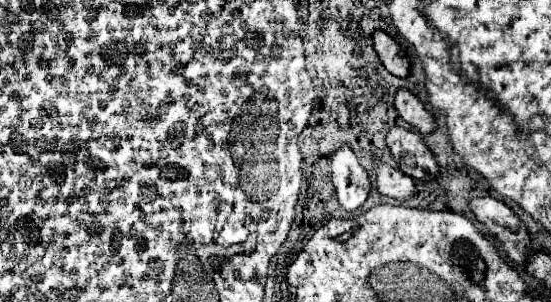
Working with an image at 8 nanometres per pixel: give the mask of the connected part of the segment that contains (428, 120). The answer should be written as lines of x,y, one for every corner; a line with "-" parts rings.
401,87
395,95
395,109
399,117
403,117
407,123
417,127
419,133
427,135
435,129
435,119
433,115
423,107
423,103
405,87

